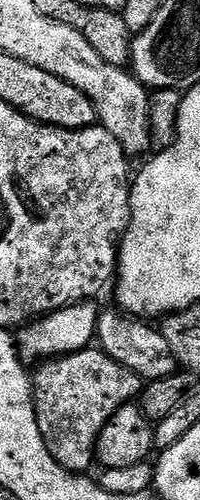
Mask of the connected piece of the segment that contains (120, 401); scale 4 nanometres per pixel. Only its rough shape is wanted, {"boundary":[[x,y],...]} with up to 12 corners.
{"boundary":[[106,352],[46,360],[32,373],[47,450],[94,467],[111,414],[143,382]]}

